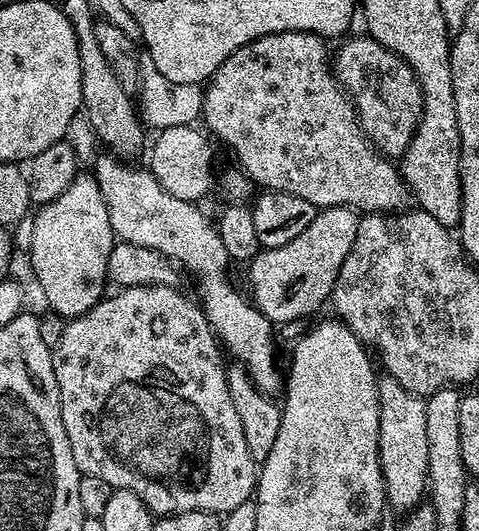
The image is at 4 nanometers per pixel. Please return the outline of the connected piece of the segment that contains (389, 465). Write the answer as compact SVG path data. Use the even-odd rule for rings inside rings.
M383 375L378 381L378 409L380 410L381 472L385 480L387 503L398 510L411 510L423 501L429 480L428 437L425 432L426 401L414 396L396 378Z

